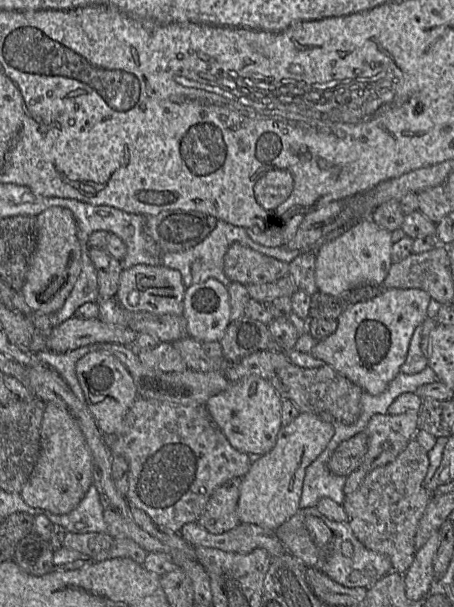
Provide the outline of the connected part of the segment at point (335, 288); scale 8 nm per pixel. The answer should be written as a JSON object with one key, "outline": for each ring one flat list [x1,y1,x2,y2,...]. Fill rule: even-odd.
{"outline":[[370,219,358,221,337,238,321,244,315,250,315,282,319,292,339,296,360,286,381,286,393,263,392,245,392,233]]}

